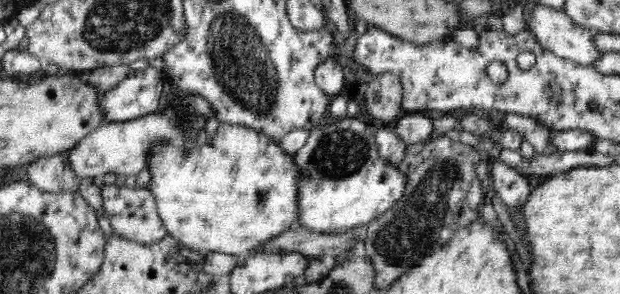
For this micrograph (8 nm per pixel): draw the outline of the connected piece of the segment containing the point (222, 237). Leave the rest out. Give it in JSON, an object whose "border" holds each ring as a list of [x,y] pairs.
{"border":[[[220,123],[221,126],[217,129],[217,133],[213,135],[211,143],[207,142],[201,147],[193,145],[192,148],[186,149],[185,145],[179,143],[172,143],[172,141],[153,141],[149,153],[147,153],[148,159],[148,173],[150,174],[150,183],[147,189],[155,197],[155,206],[157,212],[159,212],[159,218],[166,228],[166,234],[173,237],[179,245],[193,249],[193,251],[199,251],[199,253],[209,253],[209,251],[215,251],[223,254],[229,254],[242,258],[246,254],[254,253],[254,250],[271,240],[274,236],[279,236],[284,230],[290,229],[297,219],[298,208],[298,167],[295,166],[293,156],[285,154],[277,143],[271,142],[265,134],[259,133],[251,128],[246,128],[242,125],[235,123]]]}

